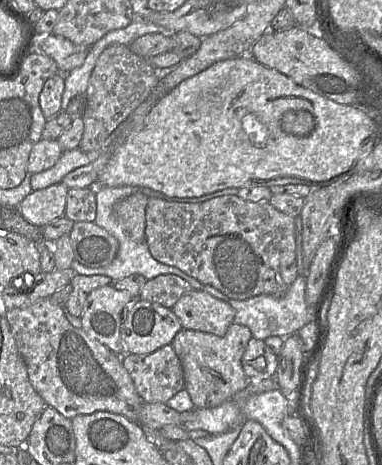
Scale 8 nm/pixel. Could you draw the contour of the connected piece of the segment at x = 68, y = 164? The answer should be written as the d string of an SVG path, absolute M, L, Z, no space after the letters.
M79 147L63 152L58 162L50 169L31 174L30 183L33 190L44 189L51 185L61 183L62 179L71 171L89 165L100 154L98 152L84 152Z

